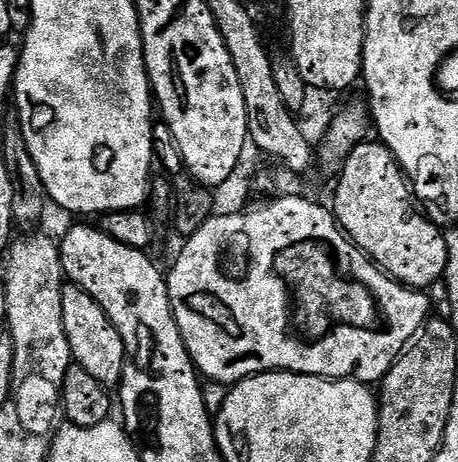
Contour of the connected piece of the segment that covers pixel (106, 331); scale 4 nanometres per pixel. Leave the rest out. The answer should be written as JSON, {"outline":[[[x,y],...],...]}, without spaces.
{"outline":[[[73,283],[62,286],[62,306],[64,307],[64,335],[68,335],[73,364],[84,367],[88,375],[96,378],[96,383],[107,387],[121,386],[127,358],[126,348],[120,331],[110,322],[104,307],[100,307],[100,303],[96,303],[96,299],[88,295],[88,291]]]}

